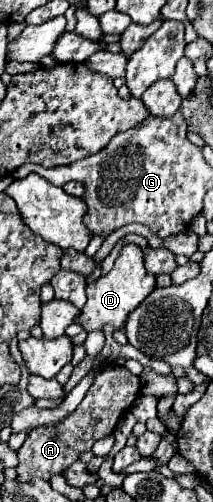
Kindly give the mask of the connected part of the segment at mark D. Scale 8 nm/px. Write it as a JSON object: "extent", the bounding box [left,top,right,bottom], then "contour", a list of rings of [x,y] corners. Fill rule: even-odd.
{"extent":[75,244,155,332],"contour":[[[129,244],[115,260],[113,270],[109,274],[99,276],[95,282],[87,286],[87,304],[83,306],[81,316],[75,322],[81,324],[85,332],[93,332],[93,330],[103,332],[107,324],[111,324],[113,330],[123,330],[125,318],[129,318],[129,314],[153,292],[153,288],[155,288],[155,276],[145,272],[143,250],[135,244]]]}

